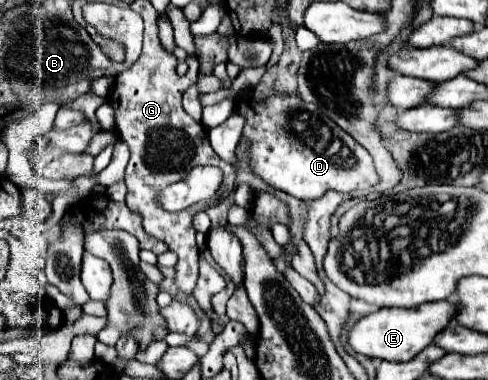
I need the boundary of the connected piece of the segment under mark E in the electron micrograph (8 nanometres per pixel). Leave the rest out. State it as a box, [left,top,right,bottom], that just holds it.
[347,301,457,361]

